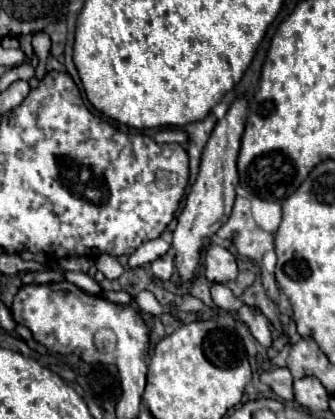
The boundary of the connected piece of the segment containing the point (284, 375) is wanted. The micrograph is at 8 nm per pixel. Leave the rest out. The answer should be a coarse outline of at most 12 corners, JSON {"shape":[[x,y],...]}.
{"shape":[[288,368],[262,372],[268,384],[282,400],[292,400],[292,374]]}

